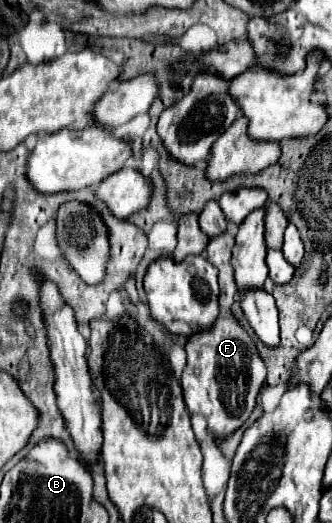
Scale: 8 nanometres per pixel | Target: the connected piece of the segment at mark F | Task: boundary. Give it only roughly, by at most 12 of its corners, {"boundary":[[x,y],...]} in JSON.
{"boundary":[[233,315],[185,345],[189,413],[213,441],[255,409],[267,373]]}

